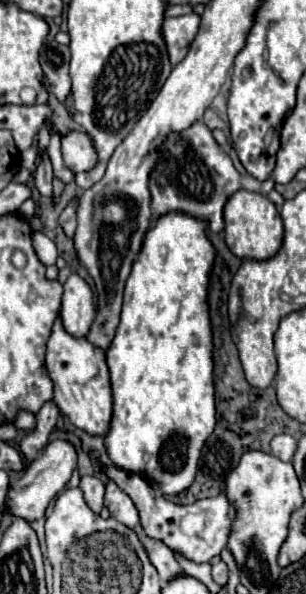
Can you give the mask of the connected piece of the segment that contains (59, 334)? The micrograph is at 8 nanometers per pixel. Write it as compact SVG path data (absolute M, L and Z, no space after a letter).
M61 317L55 319L51 337L47 341L47 355L45 355L45 363L47 363L47 371L49 377L53 381L53 393L55 393L55 385L57 385L57 399L53 397L53 401L57 401L59 409L63 415L67 415L71 419L71 423L83 431L87 431L89 435L105 435L105 431L109 429L109 415L113 415L113 397L111 397L111 383L109 383L109 369L105 363L105 351L95 347L93 343L89 343L85 337L73 337L63 329Z

